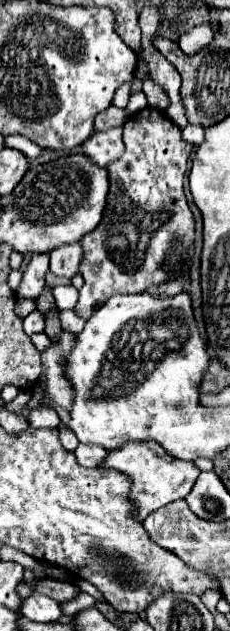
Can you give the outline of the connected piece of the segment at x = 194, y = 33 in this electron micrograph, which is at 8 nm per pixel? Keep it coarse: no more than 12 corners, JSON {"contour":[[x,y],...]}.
{"contour":[[207,23],[187,29],[178,44],[187,55],[195,55],[213,39]]}

